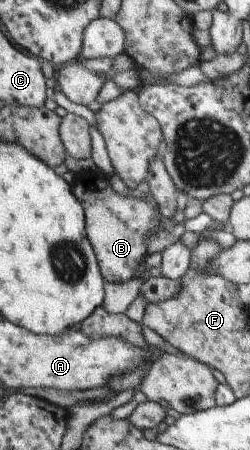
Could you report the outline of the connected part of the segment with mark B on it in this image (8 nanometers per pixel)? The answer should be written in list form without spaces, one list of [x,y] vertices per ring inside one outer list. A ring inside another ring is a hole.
[[[83,171],[72,182],[75,196],[87,212],[88,237],[95,248],[99,266],[106,282],[124,284],[132,281],[138,266],[148,256],[152,234],[163,230],[160,206],[149,192],[145,195],[119,194],[102,171]]]

